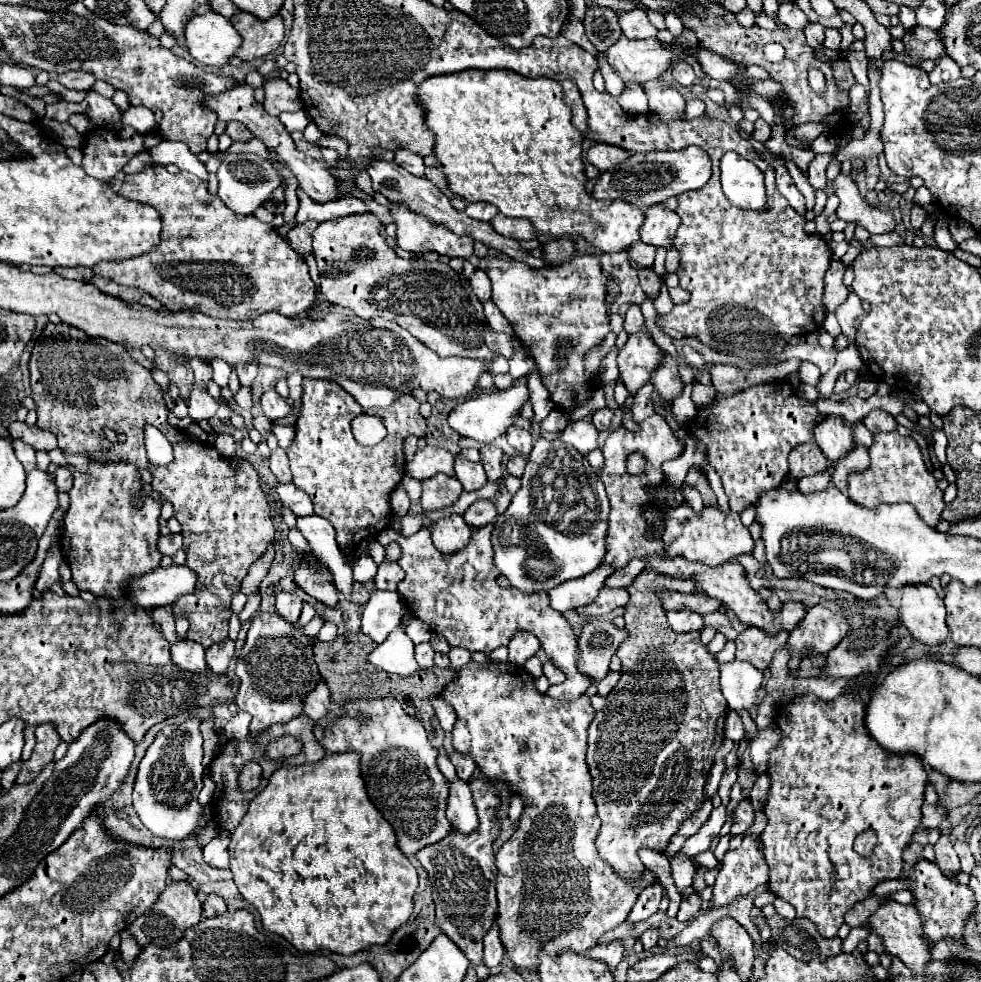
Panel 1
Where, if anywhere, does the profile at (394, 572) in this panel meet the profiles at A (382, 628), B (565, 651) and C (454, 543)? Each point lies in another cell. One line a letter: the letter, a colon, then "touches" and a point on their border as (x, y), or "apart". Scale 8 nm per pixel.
A: touches (386, 590)
B: touches (404, 575)
C: apart

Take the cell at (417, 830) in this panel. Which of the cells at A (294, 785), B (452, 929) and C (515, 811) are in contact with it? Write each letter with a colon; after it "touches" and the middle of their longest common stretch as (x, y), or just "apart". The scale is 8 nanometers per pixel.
A: touches (376, 807)
B: touches (435, 842)
C: apart

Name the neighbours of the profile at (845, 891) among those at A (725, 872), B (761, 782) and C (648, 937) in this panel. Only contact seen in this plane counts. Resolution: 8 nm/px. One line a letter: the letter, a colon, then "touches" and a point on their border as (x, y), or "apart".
A: touches (765, 860)
B: touches (767, 790)
C: apart

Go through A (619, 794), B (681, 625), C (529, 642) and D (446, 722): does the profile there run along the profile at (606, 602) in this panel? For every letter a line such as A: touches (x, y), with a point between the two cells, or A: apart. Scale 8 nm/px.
A: touches (628, 597)
B: apart
C: apart
D: apart

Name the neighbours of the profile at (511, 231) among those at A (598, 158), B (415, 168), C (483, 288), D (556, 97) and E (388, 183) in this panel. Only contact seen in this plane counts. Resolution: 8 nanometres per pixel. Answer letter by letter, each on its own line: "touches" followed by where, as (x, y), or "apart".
A: apart
B: apart
C: apart
D: touches (520, 217)
E: touches (500, 233)

